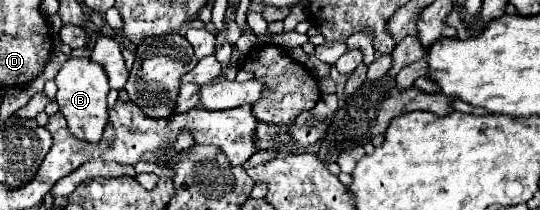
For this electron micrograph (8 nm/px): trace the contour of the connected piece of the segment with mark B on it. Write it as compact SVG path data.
M74 57L64 63L64 67L58 71L54 81L58 85L56 103L60 105L60 113L68 121L70 133L80 141L98 143L106 129L106 123L108 123L106 95L108 95L110 87L108 87L108 75L104 73L104 69L100 69L100 65L92 63L86 57Z

